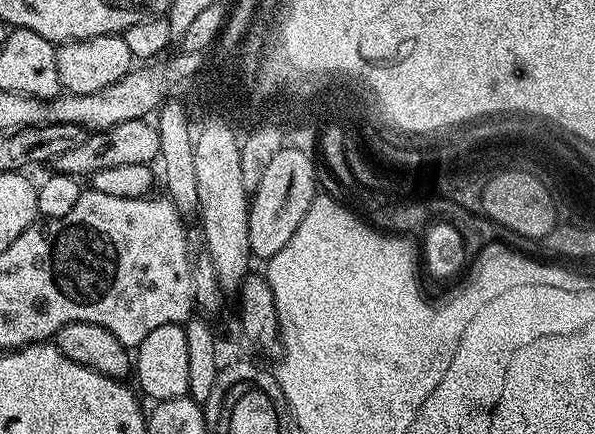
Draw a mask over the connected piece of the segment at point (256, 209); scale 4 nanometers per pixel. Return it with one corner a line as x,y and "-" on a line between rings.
282,147
279,153
275,153
271,165
263,172
263,178
259,185
251,193
249,200
249,249
254,256
261,261
267,261
291,241
295,229
299,229
299,221
307,217
307,209
311,209
311,201
319,194
317,187
317,171
313,168
313,159
308,155
308,150
298,147

